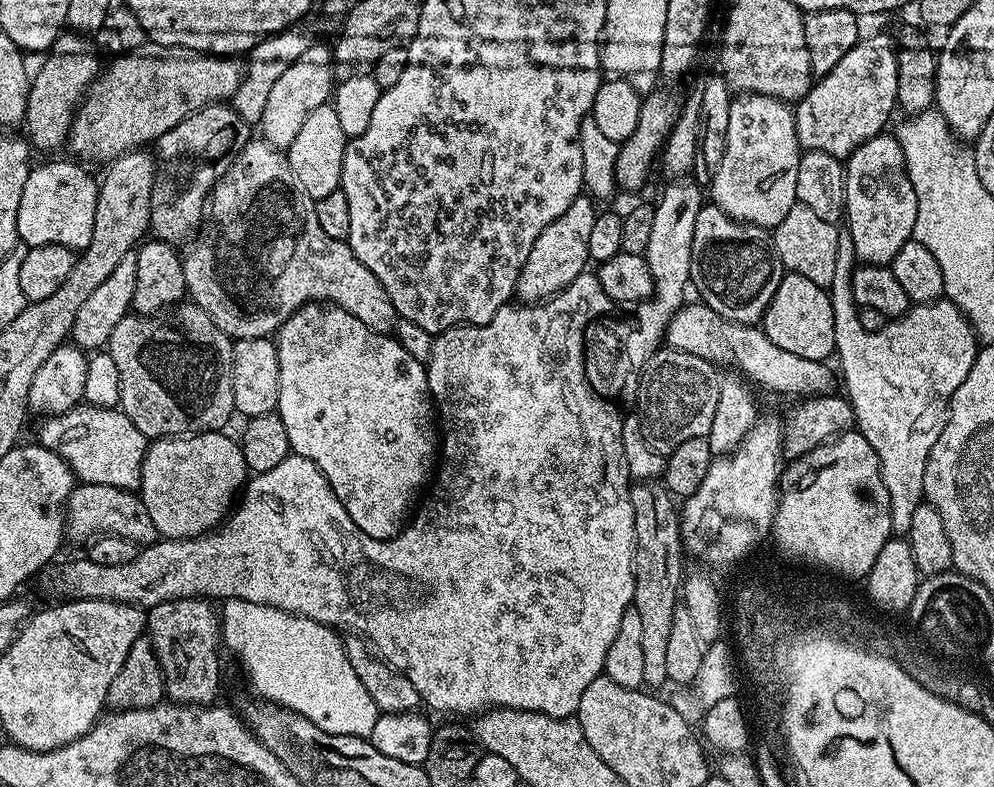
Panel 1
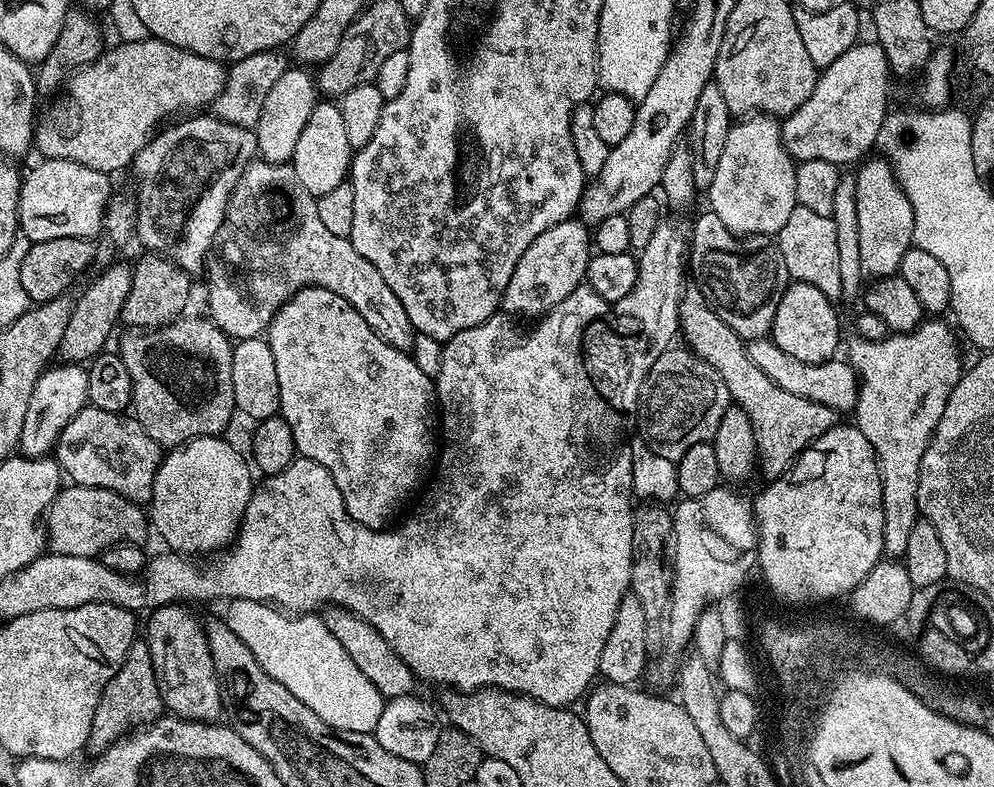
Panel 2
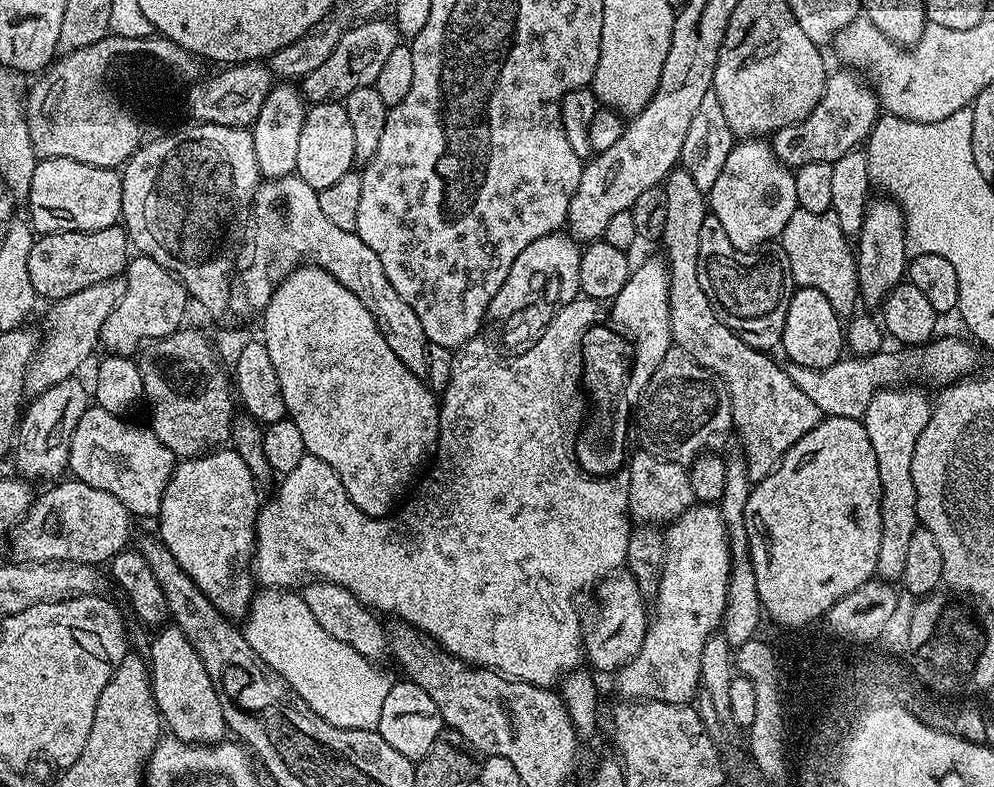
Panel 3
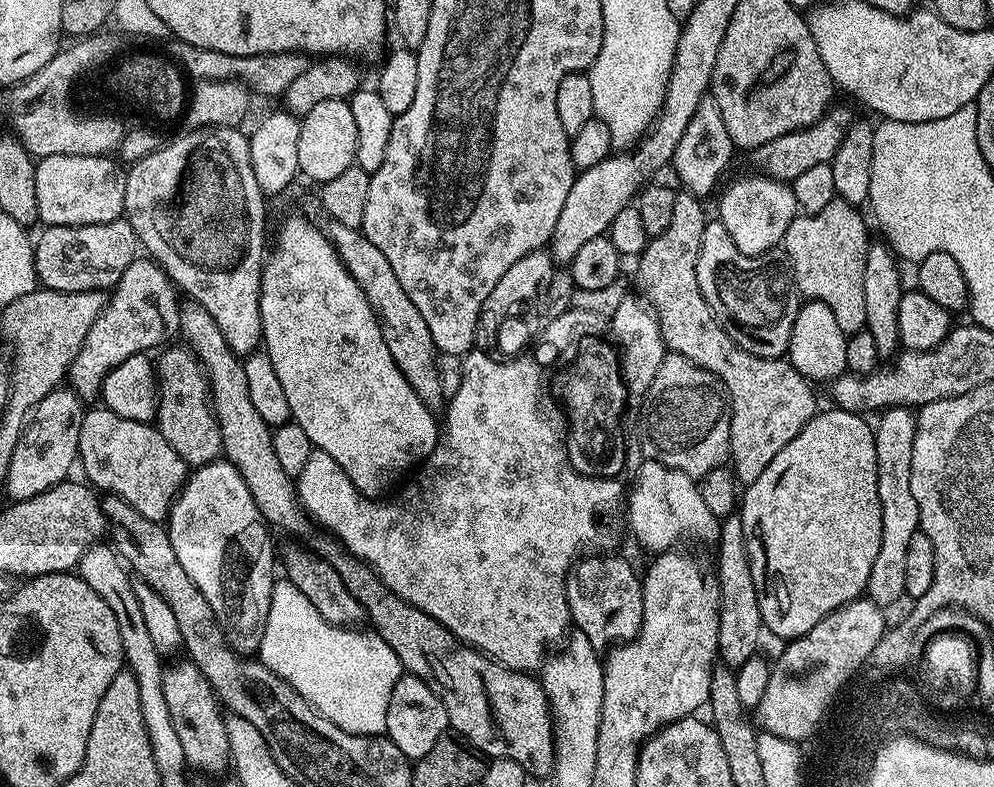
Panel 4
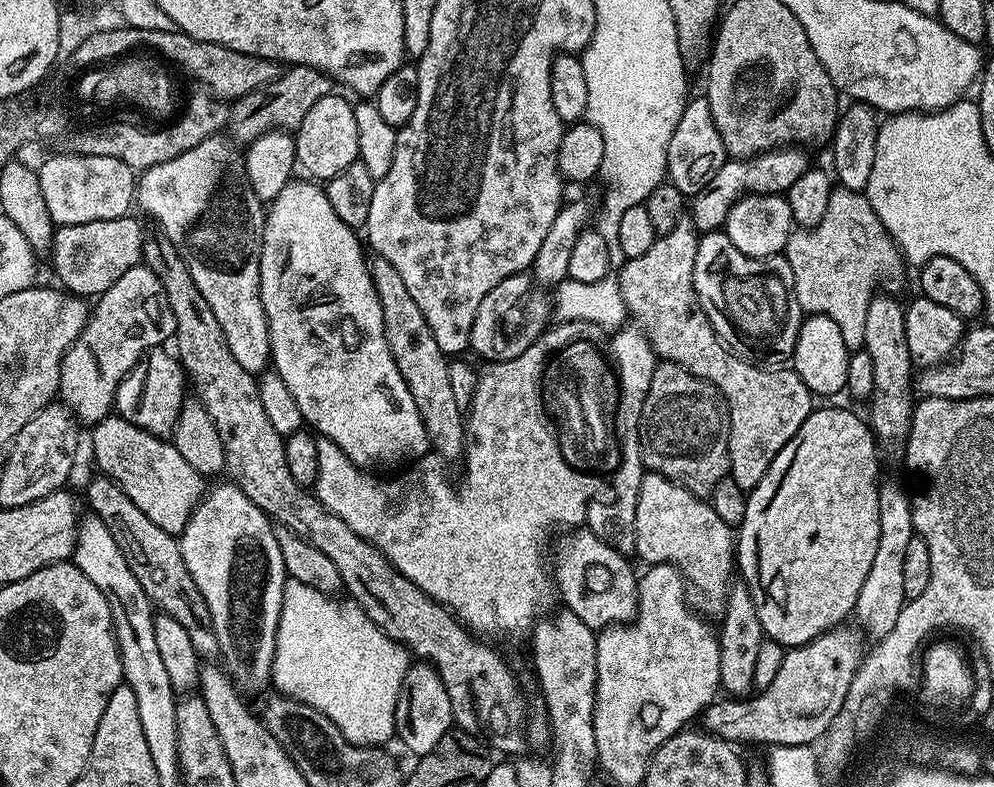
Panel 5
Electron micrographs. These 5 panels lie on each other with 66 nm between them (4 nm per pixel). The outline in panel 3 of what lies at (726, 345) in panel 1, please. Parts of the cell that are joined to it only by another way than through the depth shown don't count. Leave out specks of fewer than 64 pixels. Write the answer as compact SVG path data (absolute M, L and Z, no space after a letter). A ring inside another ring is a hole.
M942 336L933 338L926 344L896 350L900 352L885 350L873 356L846 356L833 366L822 368L789 363L786 370L791 381L818 406L821 415L861 421L870 402L885 386L904 386L909 382L920 382L916 380L933 380L936 386L947 386L971 377L977 371L977 345L967 339L959 340L956 336Z

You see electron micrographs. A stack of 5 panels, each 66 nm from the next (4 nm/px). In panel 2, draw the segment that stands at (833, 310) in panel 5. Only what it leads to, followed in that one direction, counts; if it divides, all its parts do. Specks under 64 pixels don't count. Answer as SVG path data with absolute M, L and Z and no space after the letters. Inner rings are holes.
M797 204L794 210L790 210L790 218L786 218L786 226L782 226L778 234L778 243L782 258L786 258L786 270L793 281L815 286L833 302L841 299L838 238L831 216L814 214L814 210L806 210L806 206Z

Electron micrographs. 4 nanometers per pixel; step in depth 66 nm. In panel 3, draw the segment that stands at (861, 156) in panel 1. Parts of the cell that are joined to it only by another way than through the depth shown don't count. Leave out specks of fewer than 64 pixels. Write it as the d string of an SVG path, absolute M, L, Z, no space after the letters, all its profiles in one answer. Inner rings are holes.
M869 199L862 222L862 230L854 244L856 254L856 286L861 297L883 302L890 290L905 279L910 263L908 243L905 242L904 215L900 207L890 199Z

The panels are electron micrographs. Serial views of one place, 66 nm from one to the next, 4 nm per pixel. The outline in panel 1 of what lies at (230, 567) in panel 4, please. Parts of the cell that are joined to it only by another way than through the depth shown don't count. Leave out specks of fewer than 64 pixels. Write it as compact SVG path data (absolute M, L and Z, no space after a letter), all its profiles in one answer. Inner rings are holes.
M223 431L198 432L179 438L156 438L148 445L148 452L142 462L142 478L138 495L143 500L157 533L169 540L190 540L211 532L227 517L237 503L238 493L243 489L250 473L242 458L242 450L235 439Z

